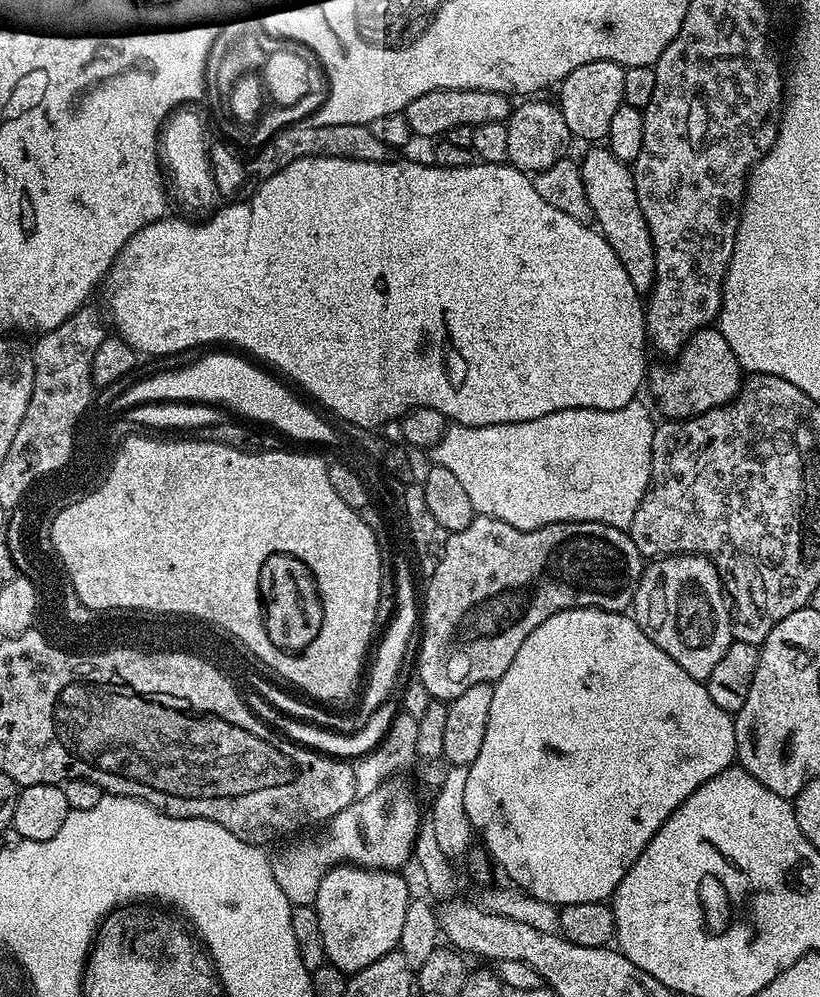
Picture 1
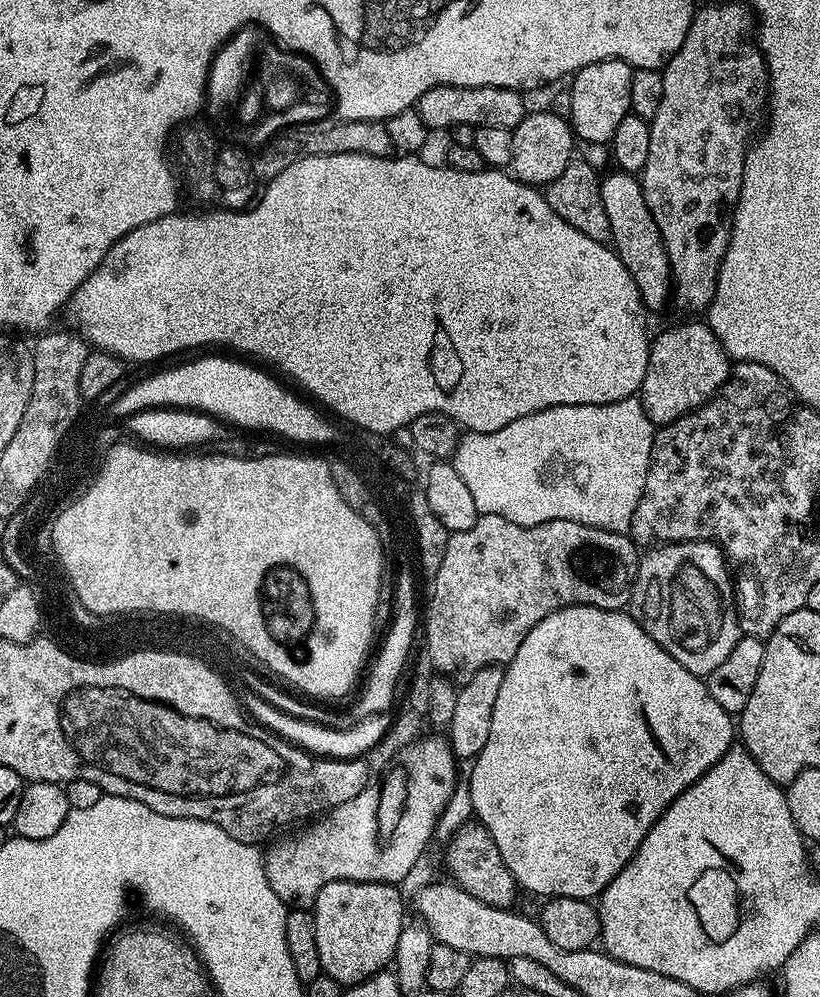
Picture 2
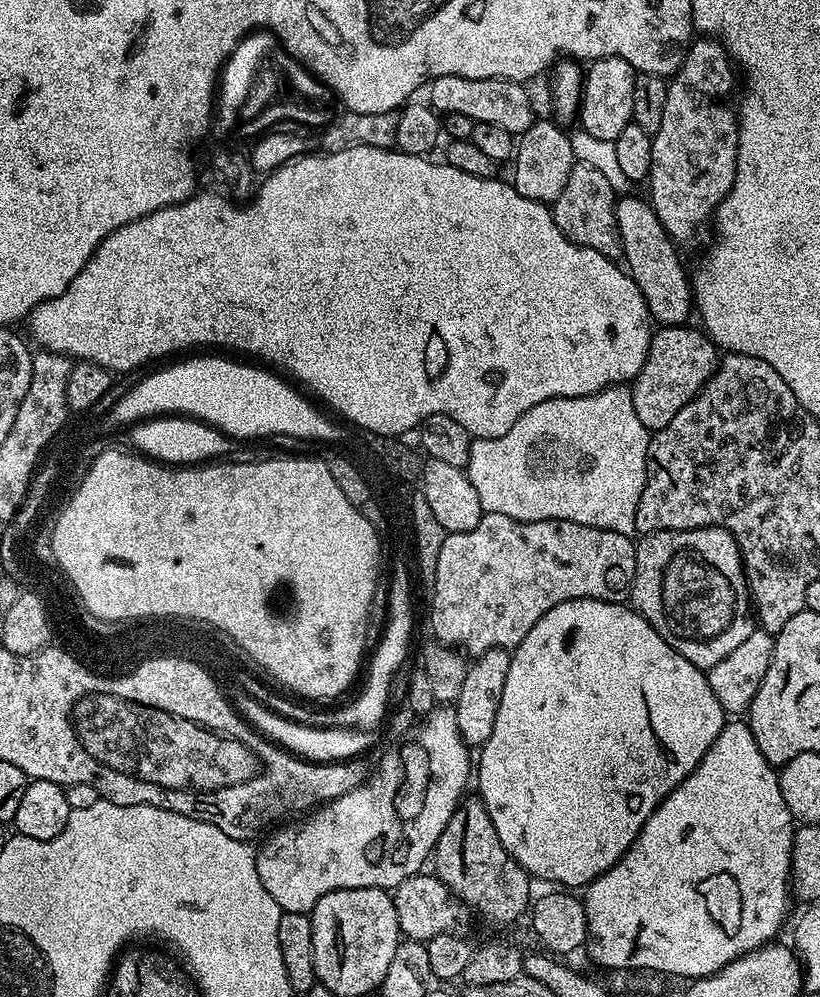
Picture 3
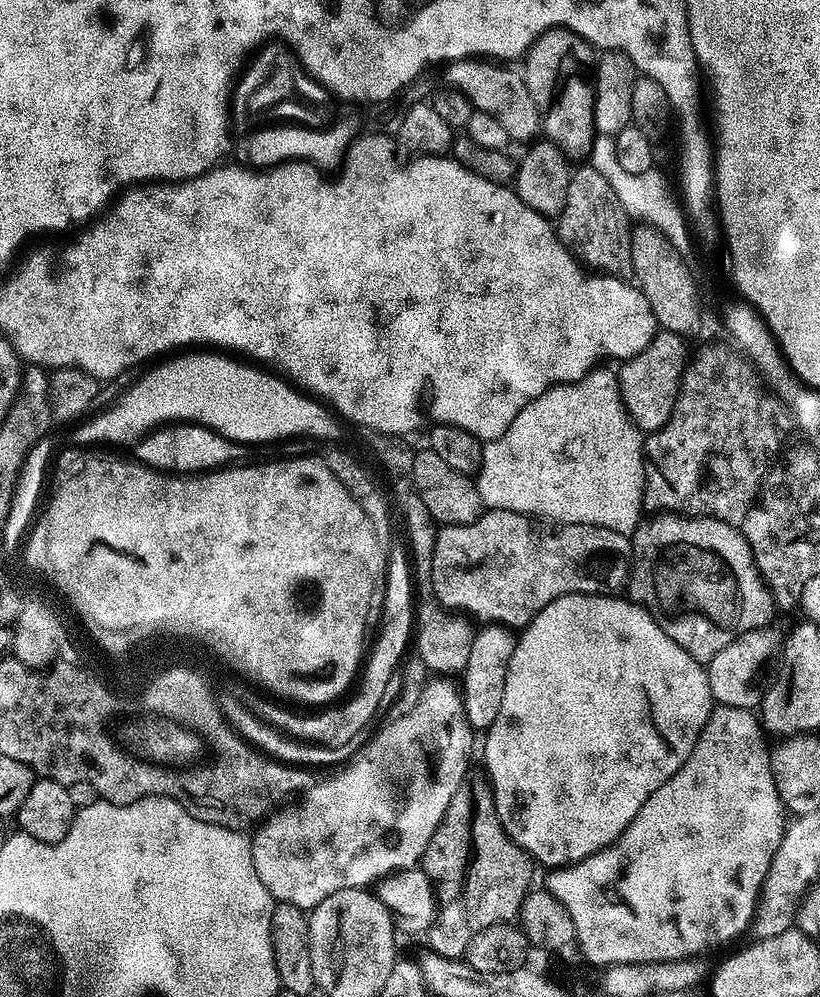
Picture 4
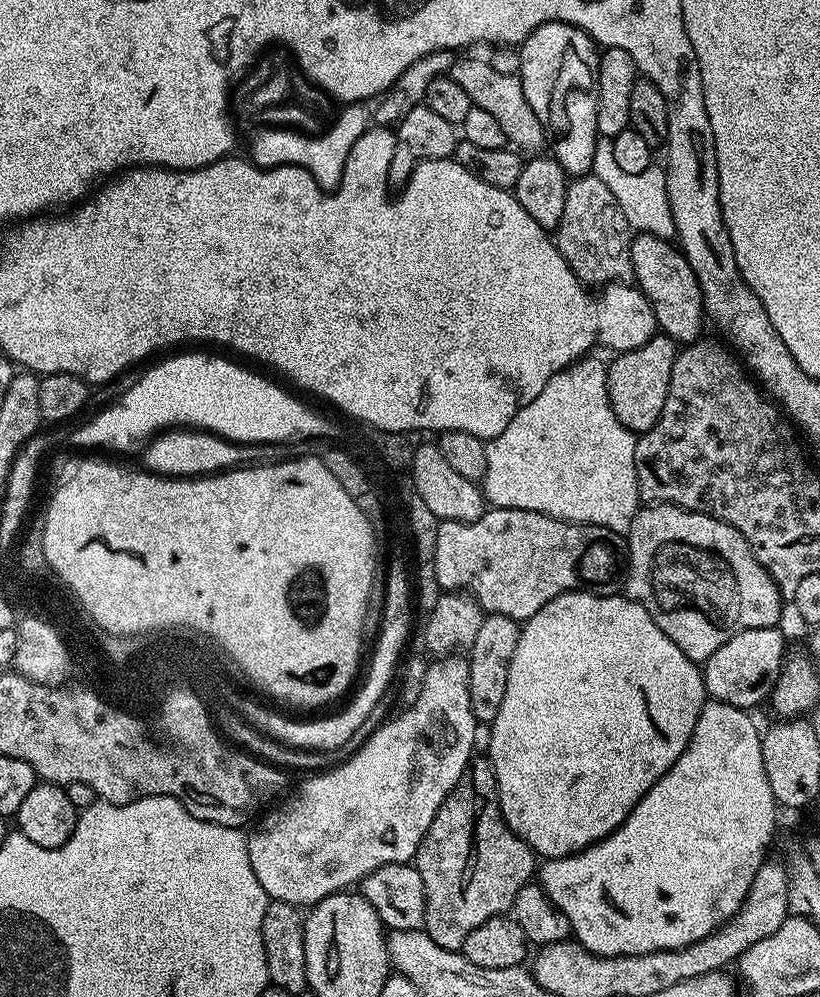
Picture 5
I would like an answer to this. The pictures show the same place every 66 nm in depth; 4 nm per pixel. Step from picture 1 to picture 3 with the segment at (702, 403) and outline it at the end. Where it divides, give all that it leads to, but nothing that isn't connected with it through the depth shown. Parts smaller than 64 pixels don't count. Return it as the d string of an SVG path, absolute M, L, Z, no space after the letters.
M660 326L652 333L652 341L648 343L648 357L635 380L631 381L630 391L634 402L634 411L638 414L638 422L648 428L649 433L662 430L670 426L670 418L686 406L700 392L700 387L711 378L718 363L718 349L713 344L708 333L699 327L689 326Z

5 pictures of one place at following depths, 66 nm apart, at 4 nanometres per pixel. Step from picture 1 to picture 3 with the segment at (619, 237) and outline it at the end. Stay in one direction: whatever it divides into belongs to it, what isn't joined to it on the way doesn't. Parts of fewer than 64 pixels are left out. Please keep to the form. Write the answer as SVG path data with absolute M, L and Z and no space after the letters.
M621 195L616 201L623 267L638 286L648 307L648 315L657 325L683 325L687 321L684 319L694 312L694 293L689 273L684 273L684 264L676 253L677 245L662 222L658 222L651 203L630 195Z

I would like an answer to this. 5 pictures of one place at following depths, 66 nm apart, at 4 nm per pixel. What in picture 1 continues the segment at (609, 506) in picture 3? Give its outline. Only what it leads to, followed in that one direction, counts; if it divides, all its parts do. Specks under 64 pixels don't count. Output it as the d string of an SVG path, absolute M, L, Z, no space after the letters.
M633 402L618 410L594 410L593 408L558 410L554 414L546 414L546 418L534 418L530 422L514 422L513 424L495 424L494 426L452 424L444 433L444 437L430 449L431 463L450 470L450 474L458 478L458 483L465 488L470 498L470 506L474 506L477 516L498 518L518 530L534 530L547 524L561 524L562 522L598 522L627 530L630 522L634 522L634 514L638 514L638 506L648 493L649 484L652 483L652 443L656 433L656 424L651 414L648 413L647 406L640 403Z

